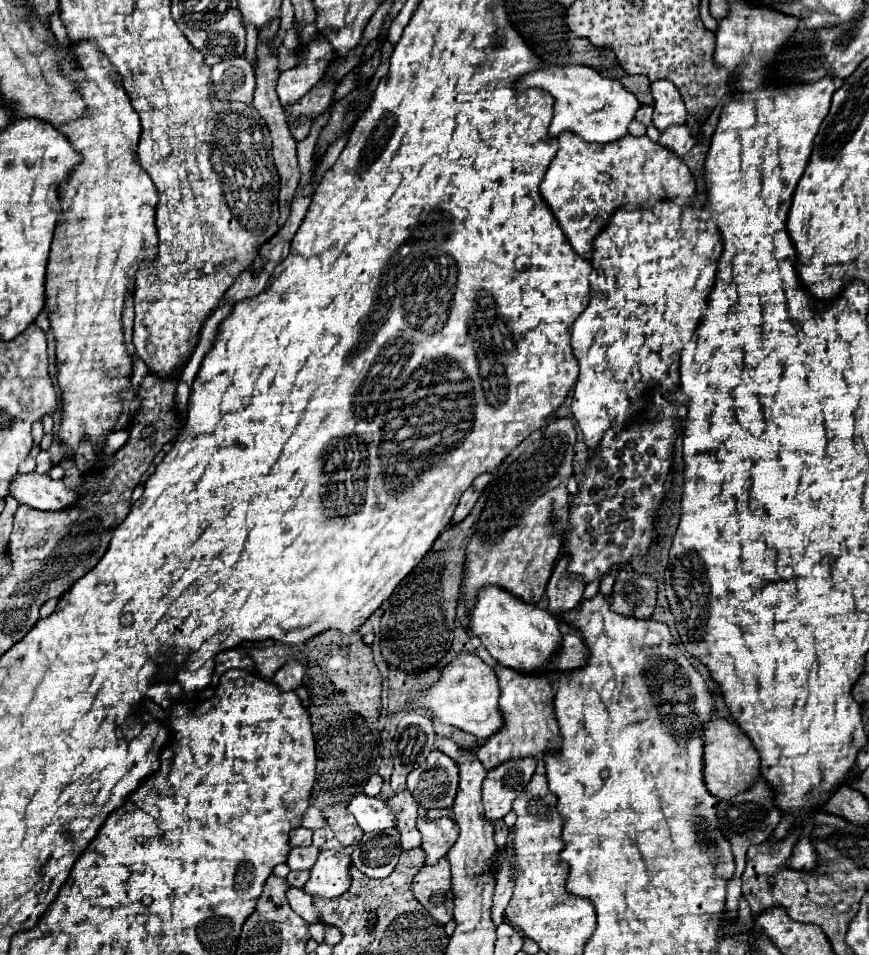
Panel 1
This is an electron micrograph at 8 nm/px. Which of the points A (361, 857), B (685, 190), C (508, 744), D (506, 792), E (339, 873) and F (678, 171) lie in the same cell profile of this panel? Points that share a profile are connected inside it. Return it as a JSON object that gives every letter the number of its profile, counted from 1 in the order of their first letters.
{"A":1,"B":2,"C":3,"D":4,"E":5,"F":2}

